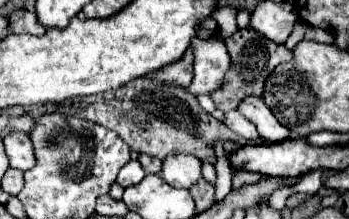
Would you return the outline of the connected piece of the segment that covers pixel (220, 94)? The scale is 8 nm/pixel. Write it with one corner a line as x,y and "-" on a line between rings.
251,27
233,33
233,35
225,41
225,45
227,45
227,49
229,49
233,67
231,67
229,73
225,75
225,81
223,81
221,89
217,89
217,93
211,95
211,99
213,99
215,105
217,105
217,109
221,109
223,113
237,109
241,97
261,95
261,93
263,93
265,79
269,77
269,73
271,73
279,63
285,63
285,61
289,61
289,59
293,57
293,53
291,53
285,45
279,45
279,43
273,43
273,41
261,37
261,35
259,35
257,31
253,31

